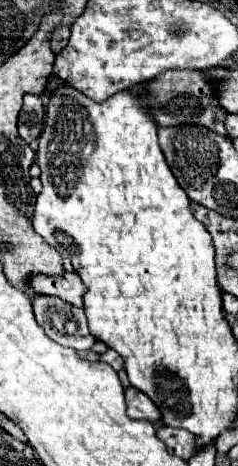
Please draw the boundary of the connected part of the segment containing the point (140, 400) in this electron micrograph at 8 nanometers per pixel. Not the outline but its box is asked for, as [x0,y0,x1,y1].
[126,388,160,422]

